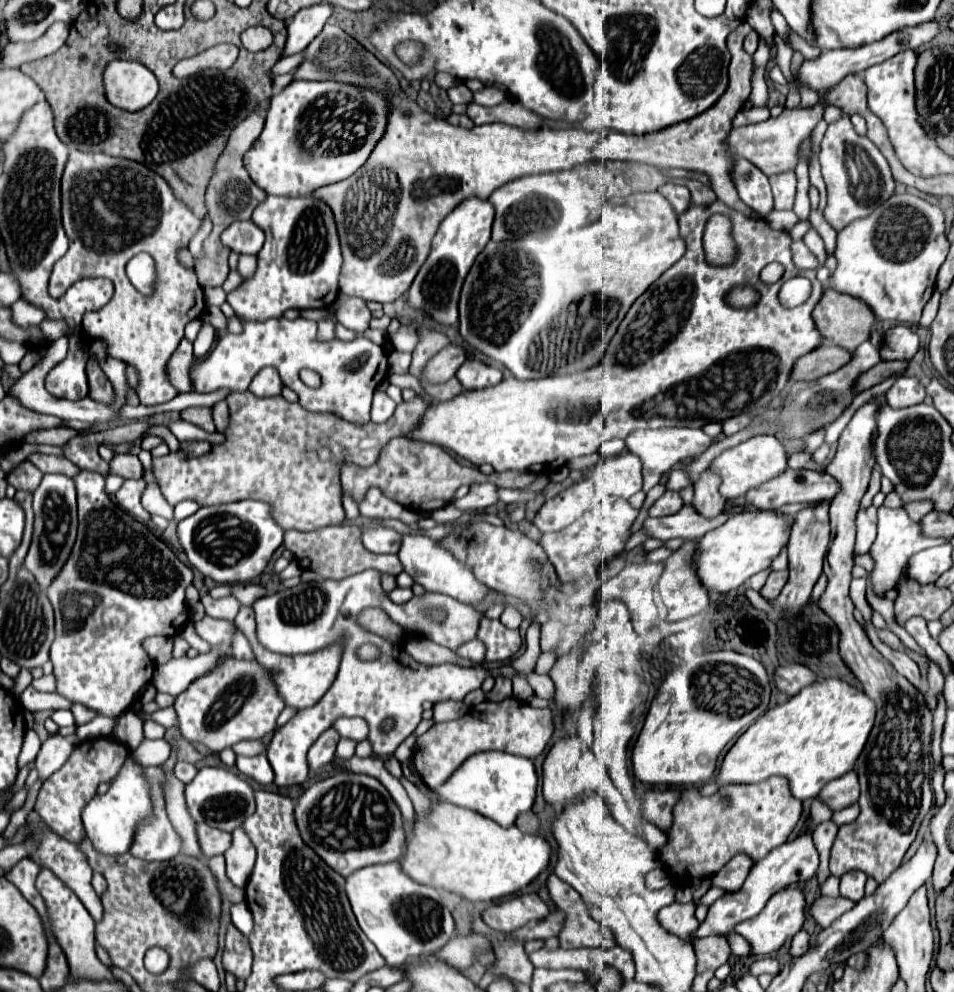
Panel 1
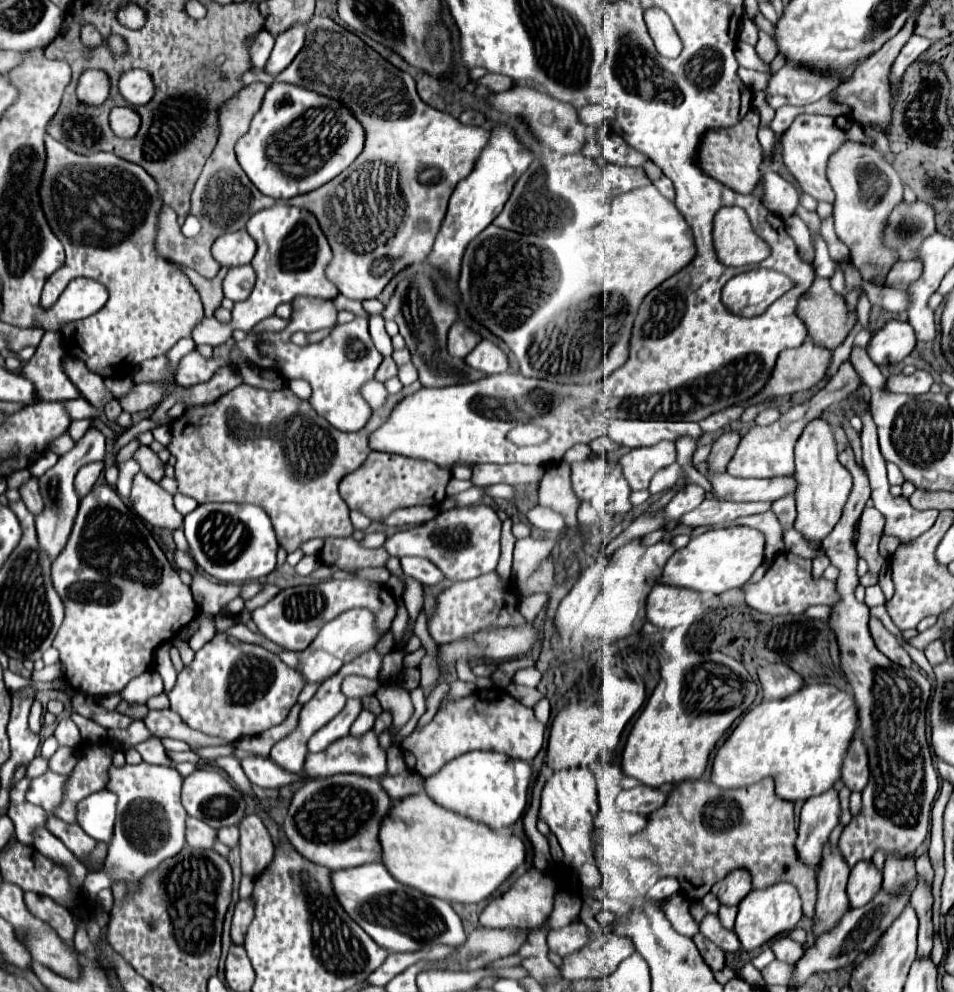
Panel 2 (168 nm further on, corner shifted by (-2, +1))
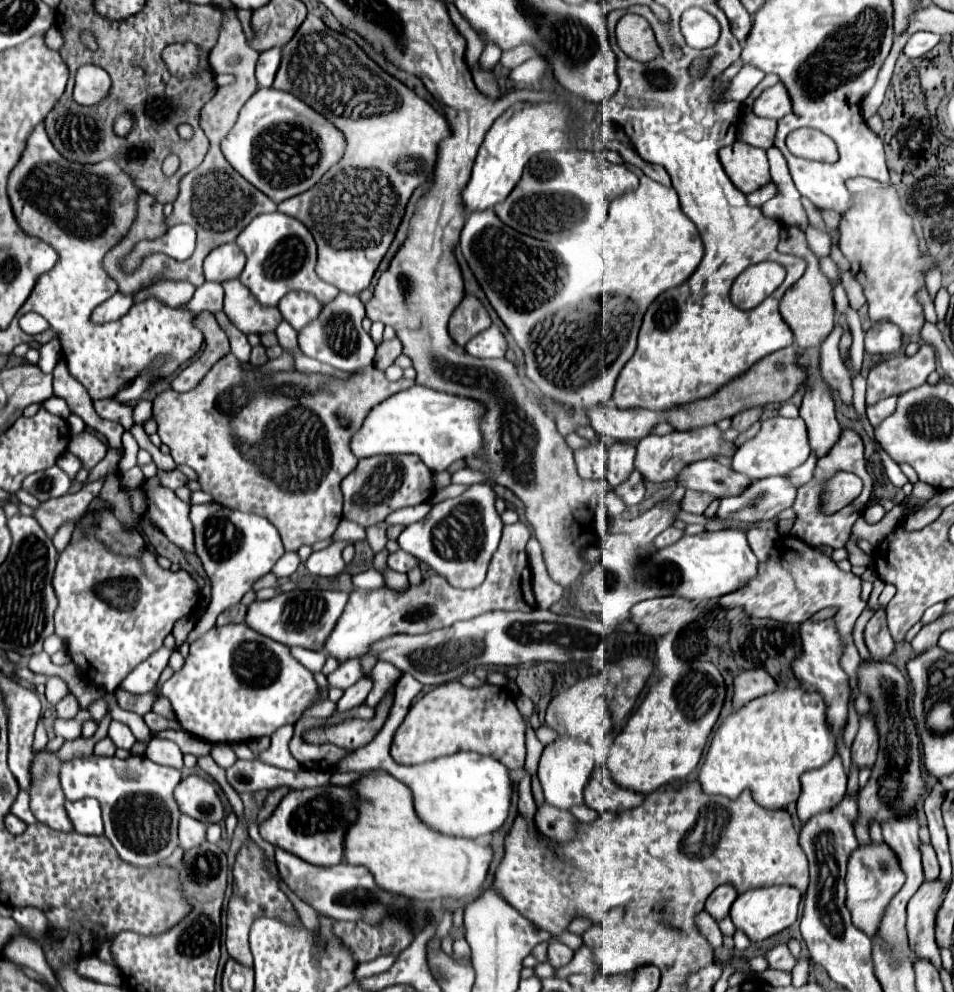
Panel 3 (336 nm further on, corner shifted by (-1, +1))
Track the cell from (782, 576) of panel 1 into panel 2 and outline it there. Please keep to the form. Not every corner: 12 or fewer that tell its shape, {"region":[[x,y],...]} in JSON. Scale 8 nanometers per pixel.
{"region":[[780,553],[744,585],[746,603],[768,615],[838,601],[834,581],[812,579],[812,561]]}

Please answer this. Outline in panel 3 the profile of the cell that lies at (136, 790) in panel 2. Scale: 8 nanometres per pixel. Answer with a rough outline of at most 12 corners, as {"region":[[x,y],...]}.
{"region":[[145,755],[75,757],[67,799],[99,801],[119,857],[177,847],[181,771]]}

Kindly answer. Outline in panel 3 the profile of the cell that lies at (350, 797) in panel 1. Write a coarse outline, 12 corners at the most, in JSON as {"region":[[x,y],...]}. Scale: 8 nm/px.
{"region":[[289,791],[259,833],[311,865],[343,861],[355,791]]}

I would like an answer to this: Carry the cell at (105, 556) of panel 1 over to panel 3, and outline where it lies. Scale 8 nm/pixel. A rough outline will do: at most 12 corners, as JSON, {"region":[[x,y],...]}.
{"region":[[87,513],[55,633],[113,693],[199,601],[143,535]]}

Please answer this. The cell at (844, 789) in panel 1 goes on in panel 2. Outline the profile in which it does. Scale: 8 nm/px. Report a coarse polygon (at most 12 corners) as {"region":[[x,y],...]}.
{"region":[[856,737],[844,757],[842,783],[862,791],[868,783],[866,749]]}

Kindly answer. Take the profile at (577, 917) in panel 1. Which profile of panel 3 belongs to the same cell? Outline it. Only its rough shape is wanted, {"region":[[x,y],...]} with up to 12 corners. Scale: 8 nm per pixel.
{"region":[[557,939],[549,941],[547,963],[555,969],[573,959],[573,951]]}

